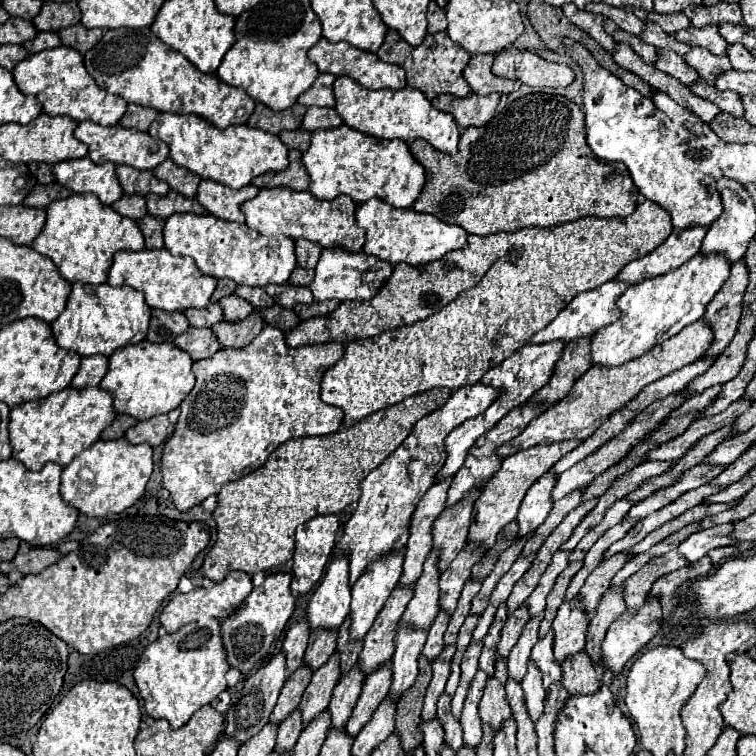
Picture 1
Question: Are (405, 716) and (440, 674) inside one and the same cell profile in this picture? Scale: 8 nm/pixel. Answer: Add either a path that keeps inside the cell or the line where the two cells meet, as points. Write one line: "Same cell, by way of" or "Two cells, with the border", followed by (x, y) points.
Two cells, with the border (421, 721), (421, 711), (424, 703), (424, 696), (426, 696), (426, 688), (428, 688), (428, 686), (430, 685), (432, 679), (431, 661)

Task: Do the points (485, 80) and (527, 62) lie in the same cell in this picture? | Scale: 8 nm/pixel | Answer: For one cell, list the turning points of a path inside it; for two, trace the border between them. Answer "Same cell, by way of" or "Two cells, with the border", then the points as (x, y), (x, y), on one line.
Two cells, with the border (495, 54), (492, 74), (498, 76), (498, 78), (519, 80), (523, 85)

